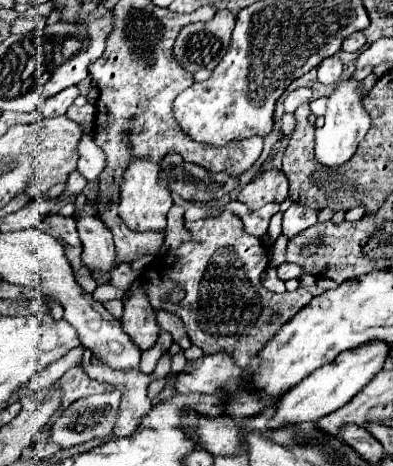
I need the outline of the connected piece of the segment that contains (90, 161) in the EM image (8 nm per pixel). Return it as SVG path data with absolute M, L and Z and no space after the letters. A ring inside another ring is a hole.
M82 126L84 132L88 132L88 136L84 138L84 142L80 144L80 160L78 160L78 172L88 180L96 180L98 174L104 168L106 156L104 152L92 142L92 126Z

